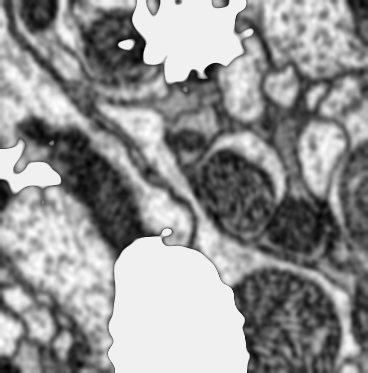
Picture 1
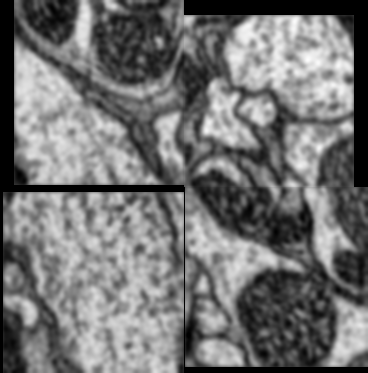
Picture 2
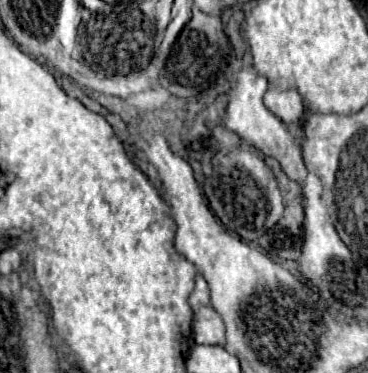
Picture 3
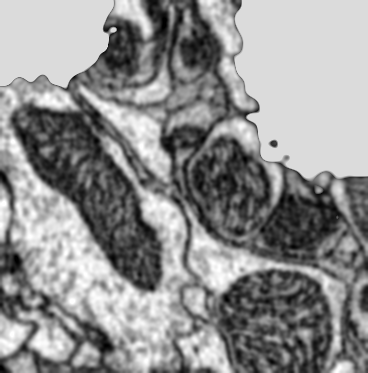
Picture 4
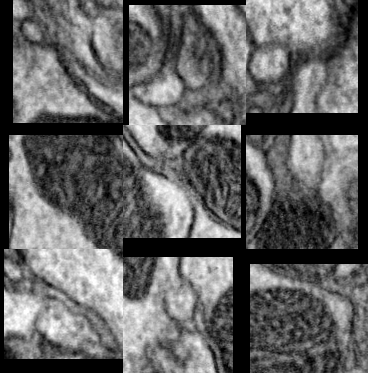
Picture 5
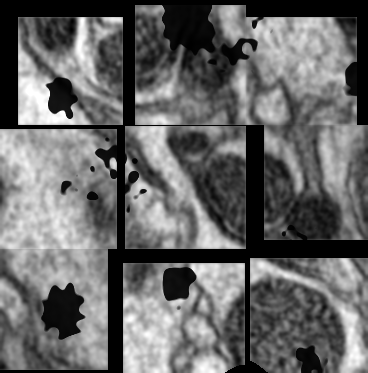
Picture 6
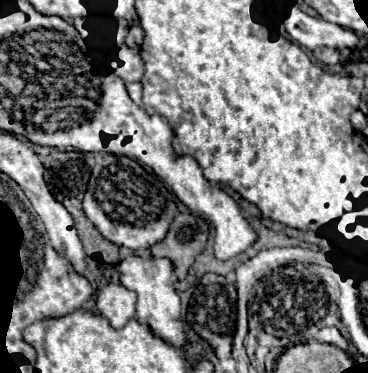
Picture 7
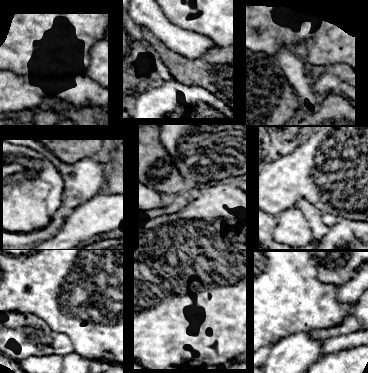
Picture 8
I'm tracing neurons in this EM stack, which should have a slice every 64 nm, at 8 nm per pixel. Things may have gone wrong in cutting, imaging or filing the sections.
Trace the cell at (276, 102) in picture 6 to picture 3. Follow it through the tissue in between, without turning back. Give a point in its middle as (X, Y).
(286, 104)

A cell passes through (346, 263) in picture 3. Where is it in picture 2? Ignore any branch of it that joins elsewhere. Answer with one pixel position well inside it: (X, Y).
(355, 274)

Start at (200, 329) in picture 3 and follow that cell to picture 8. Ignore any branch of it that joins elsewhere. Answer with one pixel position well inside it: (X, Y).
(292, 228)

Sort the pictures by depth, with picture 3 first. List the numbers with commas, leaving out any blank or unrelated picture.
3, 2, 7, 6, 1, 4, 5, 8

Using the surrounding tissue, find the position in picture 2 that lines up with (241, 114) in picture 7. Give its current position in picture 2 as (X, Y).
(107, 244)

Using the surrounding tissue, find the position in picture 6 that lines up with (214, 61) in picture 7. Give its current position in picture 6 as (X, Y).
(101, 293)

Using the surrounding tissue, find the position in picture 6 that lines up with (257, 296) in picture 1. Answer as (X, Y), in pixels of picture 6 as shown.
(261, 305)

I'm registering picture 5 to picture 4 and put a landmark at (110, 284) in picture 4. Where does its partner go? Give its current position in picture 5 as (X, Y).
(111, 269)

